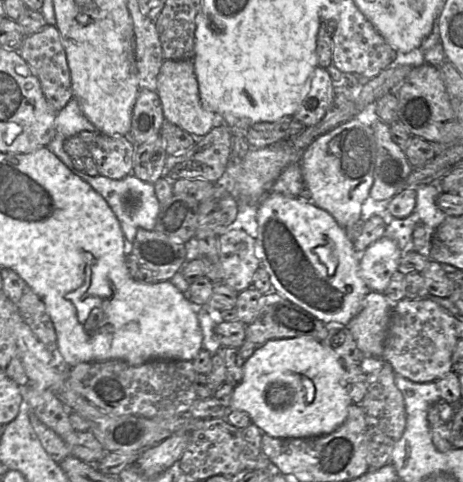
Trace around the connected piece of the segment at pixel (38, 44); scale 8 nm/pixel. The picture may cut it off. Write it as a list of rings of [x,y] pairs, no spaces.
[[[46,24],[39,32],[26,36],[18,52],[28,63],[33,74],[38,78],[48,104],[56,112],[59,112],[71,100],[73,91],[67,56],[57,27]]]

